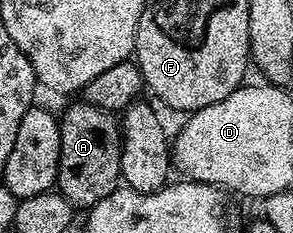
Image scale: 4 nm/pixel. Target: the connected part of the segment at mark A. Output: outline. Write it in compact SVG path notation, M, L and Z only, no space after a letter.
M76 102L64 110L58 117L61 150L59 151L59 179L57 191L64 196L76 209L90 210L101 198L109 198L115 188L120 187L121 150L123 149L123 134L121 120L116 113L106 112L92 104Z

